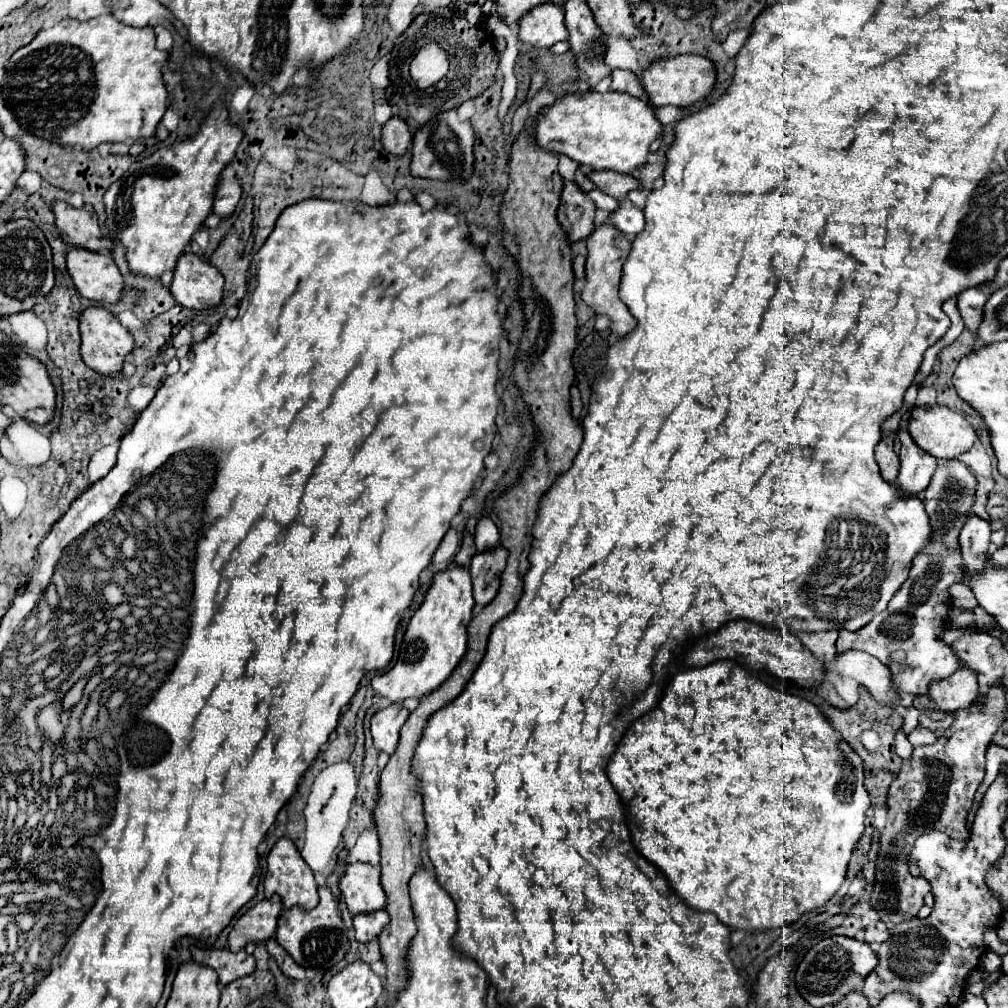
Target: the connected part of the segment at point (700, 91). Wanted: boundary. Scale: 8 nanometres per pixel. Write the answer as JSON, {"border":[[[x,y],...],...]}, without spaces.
{"border":[[[678,55],[652,63],[644,71],[642,83],[648,93],[648,101],[654,107],[662,107],[662,105],[688,107],[700,99],[706,99],[712,93],[712,87],[716,85],[716,69],[712,67],[712,61],[700,55]]]}

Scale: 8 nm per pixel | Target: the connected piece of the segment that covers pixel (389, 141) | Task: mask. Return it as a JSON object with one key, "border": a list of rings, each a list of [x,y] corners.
{"border":[[[392,117],[382,127],[382,143],[394,155],[404,155],[408,145],[412,143],[412,133],[410,133],[408,125],[400,117]]]}

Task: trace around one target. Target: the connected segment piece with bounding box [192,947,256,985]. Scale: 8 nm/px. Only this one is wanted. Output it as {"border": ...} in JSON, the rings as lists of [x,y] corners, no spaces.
{"border":[[[192,947],[192,959],[212,967],[218,973],[218,979],[222,985],[240,979],[244,975],[250,975],[256,967],[254,955],[246,953],[246,949],[232,953],[228,949],[200,949]]]}

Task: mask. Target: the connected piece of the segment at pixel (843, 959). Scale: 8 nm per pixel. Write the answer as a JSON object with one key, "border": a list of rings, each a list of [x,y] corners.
{"border":[[[832,935],[818,941],[800,961],[796,969],[796,985],[800,995],[812,1007],[826,1007],[838,1003],[848,991],[858,991],[862,981],[876,969],[878,955],[866,941],[858,941],[844,935]]]}

